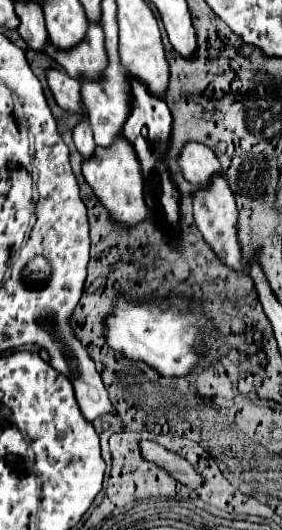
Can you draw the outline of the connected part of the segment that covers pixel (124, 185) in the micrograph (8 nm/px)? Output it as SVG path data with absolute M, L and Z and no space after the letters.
M117 134L111 146L97 146L93 158L83 160L83 176L89 182L89 186L95 190L101 204L107 206L107 210L115 220L125 222L127 226L135 226L135 222L145 218L147 206L143 196L141 164L131 142L127 142L123 134Z

